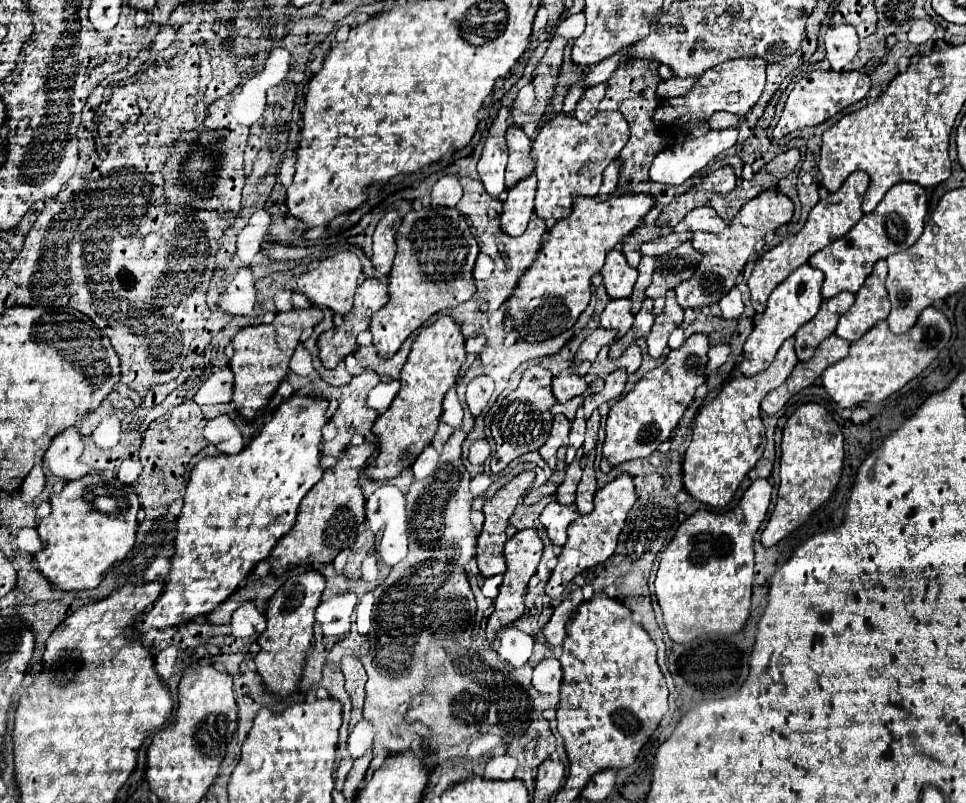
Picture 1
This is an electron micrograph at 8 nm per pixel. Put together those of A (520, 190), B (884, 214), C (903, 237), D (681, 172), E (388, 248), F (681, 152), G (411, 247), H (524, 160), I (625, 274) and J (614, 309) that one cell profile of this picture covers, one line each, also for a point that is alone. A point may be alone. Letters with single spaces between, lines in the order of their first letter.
A
B C
D F
E
G
H
I
J

